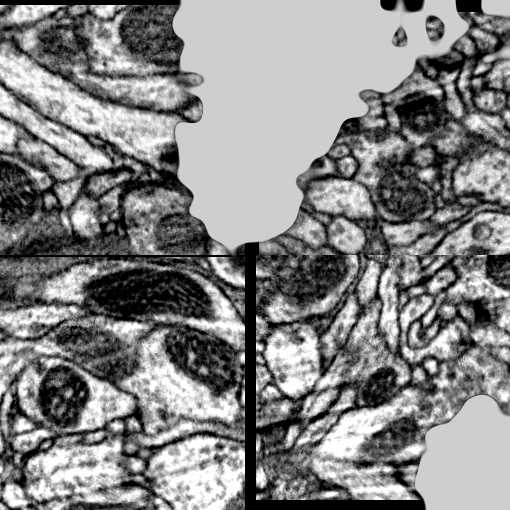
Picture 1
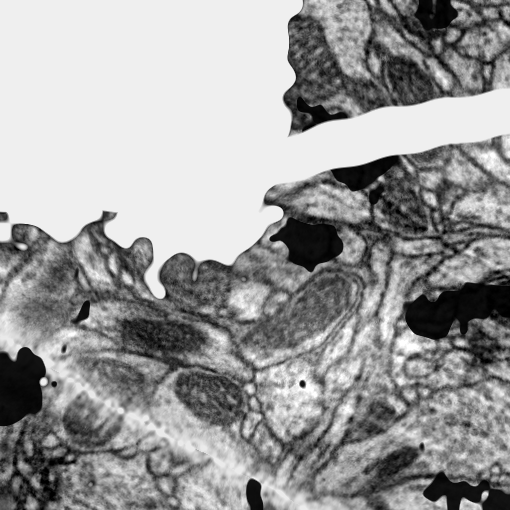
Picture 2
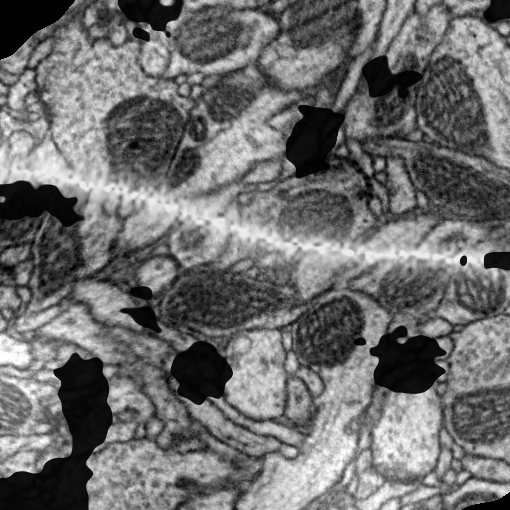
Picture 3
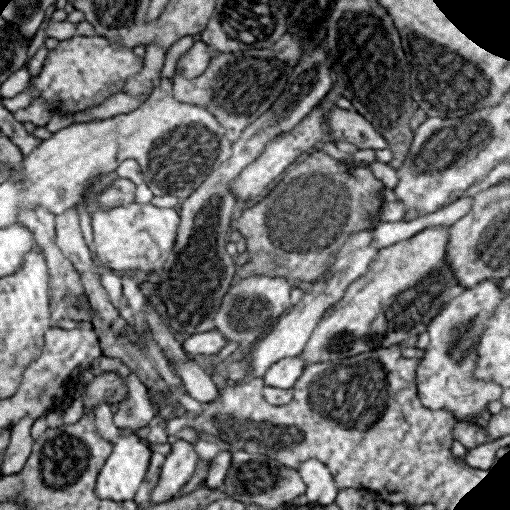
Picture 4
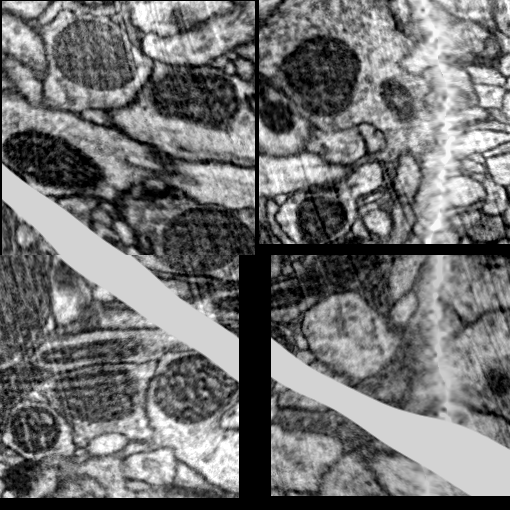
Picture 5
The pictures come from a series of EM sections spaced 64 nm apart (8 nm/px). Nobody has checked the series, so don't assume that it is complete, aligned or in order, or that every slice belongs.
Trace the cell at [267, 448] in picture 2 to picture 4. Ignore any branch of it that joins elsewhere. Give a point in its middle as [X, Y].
[121, 192]

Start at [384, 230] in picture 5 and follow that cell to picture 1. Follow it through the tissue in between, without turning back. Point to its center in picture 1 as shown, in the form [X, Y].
[346, 236]

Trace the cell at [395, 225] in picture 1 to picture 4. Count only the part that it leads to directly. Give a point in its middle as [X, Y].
[157, 434]

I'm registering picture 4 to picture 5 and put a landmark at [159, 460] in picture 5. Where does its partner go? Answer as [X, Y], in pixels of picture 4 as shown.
[144, 94]

